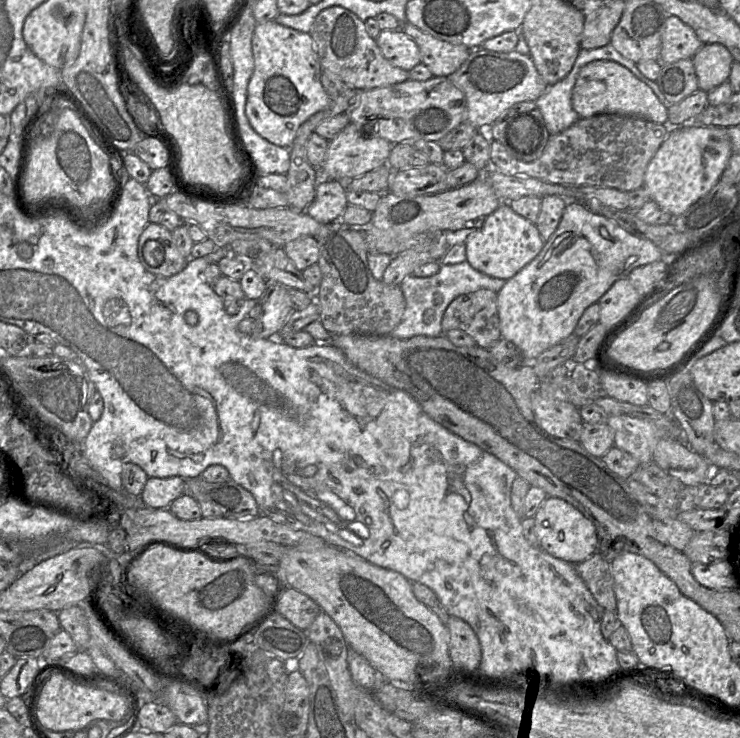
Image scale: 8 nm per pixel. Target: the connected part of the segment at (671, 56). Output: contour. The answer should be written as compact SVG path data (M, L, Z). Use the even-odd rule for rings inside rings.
M668 15L662 35L659 61L670 64L683 59L692 59L703 46L694 30L674 15Z

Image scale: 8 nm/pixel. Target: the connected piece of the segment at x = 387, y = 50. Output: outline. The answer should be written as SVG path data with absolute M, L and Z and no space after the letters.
M401 28L381 30L376 42L383 56L404 70L410 71L422 62L417 43Z

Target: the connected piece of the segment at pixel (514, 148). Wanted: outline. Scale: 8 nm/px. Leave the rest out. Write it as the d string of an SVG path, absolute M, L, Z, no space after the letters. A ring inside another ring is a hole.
M535 101L517 103L503 112L489 127L487 135L523 162L538 159L550 137Z

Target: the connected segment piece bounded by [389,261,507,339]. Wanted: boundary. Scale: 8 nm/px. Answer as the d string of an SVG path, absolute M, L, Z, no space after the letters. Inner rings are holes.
M467 261L457 264L441 265L439 271L430 277L409 275L399 285L406 302L403 318L399 325L389 334L397 339L409 339L414 336L437 337L442 335L442 318L449 304L459 295L475 292L479 289L489 289L498 293L507 280L488 276L474 269ZM427 309L434 309L435 318L431 323L425 323L423 314Z

